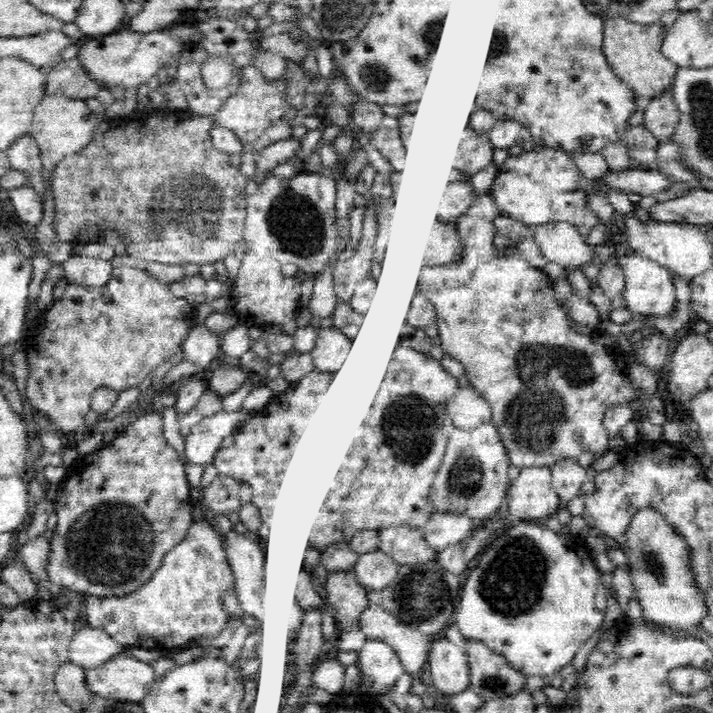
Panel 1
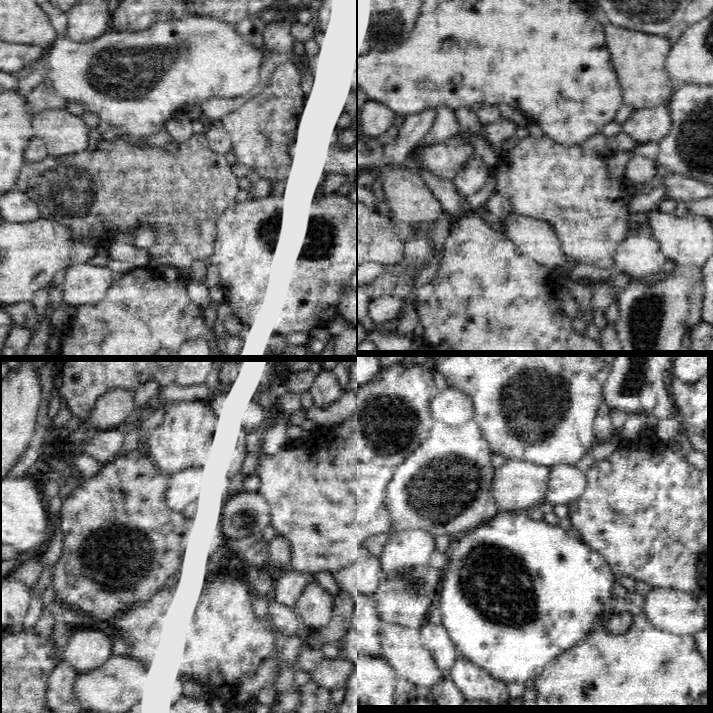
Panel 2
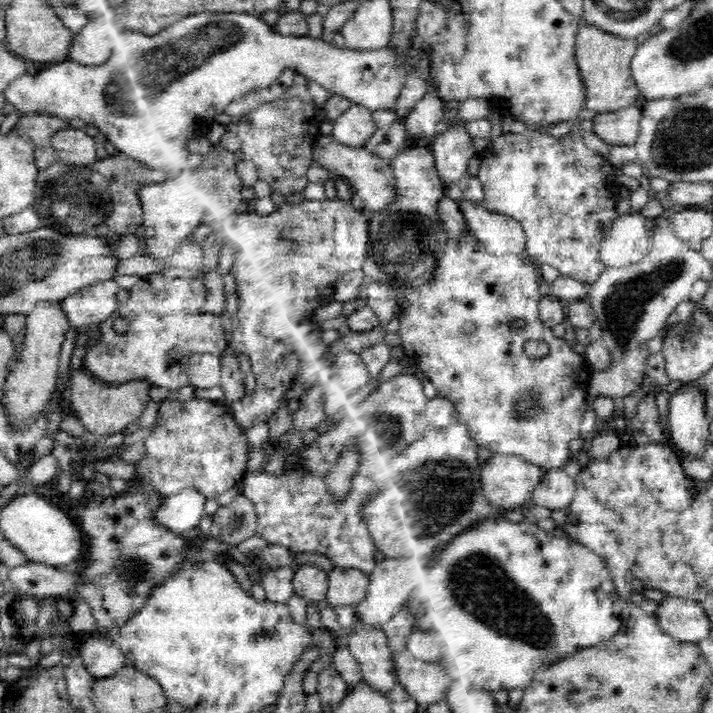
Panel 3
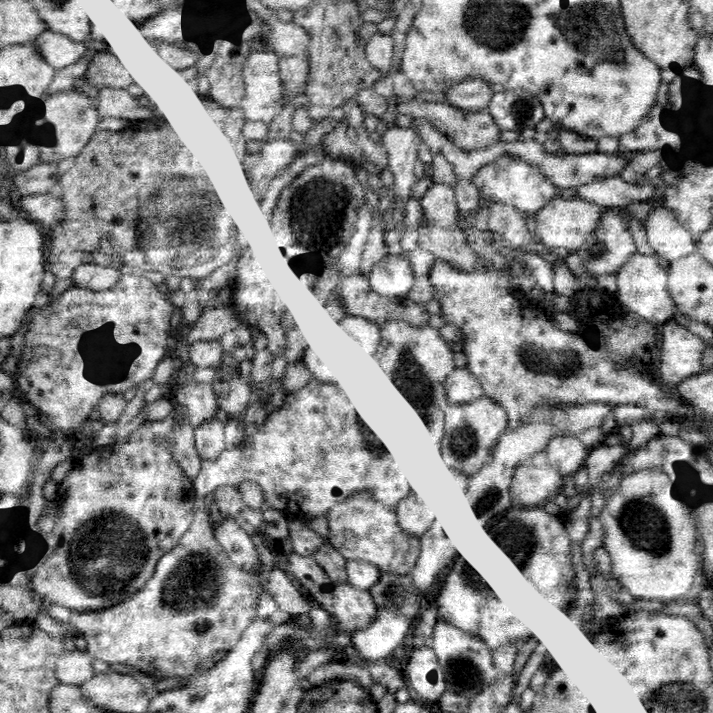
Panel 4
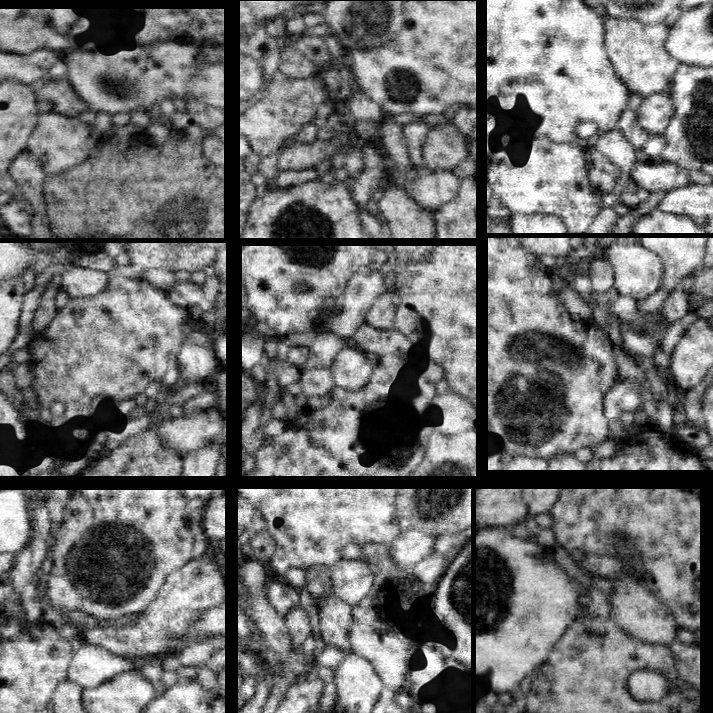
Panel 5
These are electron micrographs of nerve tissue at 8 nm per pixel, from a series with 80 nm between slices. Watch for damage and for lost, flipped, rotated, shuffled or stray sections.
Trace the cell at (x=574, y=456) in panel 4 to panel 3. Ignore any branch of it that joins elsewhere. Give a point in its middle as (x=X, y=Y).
(x=555, y=490)

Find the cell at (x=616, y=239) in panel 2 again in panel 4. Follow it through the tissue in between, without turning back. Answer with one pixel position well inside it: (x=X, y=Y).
(x=505, y=180)

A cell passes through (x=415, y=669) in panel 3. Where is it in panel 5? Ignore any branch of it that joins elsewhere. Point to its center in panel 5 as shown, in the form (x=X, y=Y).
(x=391, y=655)

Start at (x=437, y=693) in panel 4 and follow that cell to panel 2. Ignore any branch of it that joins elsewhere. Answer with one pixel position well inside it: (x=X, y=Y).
(x=436, y=639)

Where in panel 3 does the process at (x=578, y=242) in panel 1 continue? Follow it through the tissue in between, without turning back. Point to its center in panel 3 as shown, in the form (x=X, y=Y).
(x=504, y=236)

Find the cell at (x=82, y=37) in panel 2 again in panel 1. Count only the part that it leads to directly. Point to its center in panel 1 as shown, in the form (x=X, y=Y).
(x=104, y=10)

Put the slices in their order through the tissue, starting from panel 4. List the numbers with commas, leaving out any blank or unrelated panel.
4, 1, 5, 2, 3

